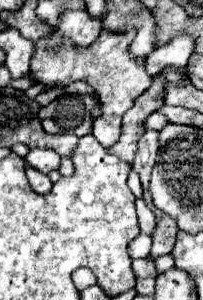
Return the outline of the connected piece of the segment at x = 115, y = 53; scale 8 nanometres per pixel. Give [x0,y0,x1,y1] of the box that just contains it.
[30,29,152,147]

